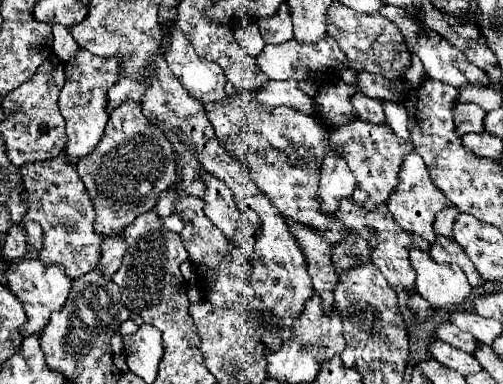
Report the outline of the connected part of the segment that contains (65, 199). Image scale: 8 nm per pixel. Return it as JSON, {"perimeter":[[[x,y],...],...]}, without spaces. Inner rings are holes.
{"perimeter":[[[65,152],[57,158],[31,162],[21,168],[21,178],[27,190],[27,218],[35,220],[43,228],[43,250],[39,258],[43,264],[61,264],[69,278],[77,278],[93,270],[97,258],[101,258],[101,234],[93,230],[93,202],[77,174],[77,164],[69,164]]]}

